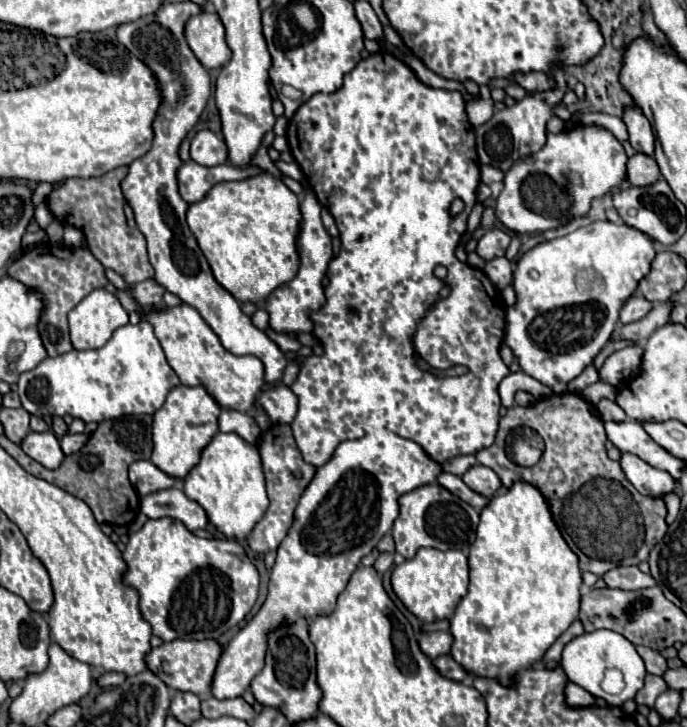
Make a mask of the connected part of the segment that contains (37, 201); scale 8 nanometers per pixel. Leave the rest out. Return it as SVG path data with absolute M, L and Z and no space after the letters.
M47 182L38 183L33 191L32 196L32 202L34 208L39 206L45 199L45 197L48 196L48 194L57 187L60 187L63 184L63 182L56 183L56 184L50 184Z

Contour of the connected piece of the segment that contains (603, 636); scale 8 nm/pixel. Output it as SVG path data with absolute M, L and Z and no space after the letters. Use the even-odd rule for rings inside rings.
M599 629L599 631L593 631L593 633L583 633L575 639L571 639L563 653L561 653L561 665L569 677L569 681L573 681L575 685L587 689L591 695L595 697L601 697L605 699L609 705L623 705L625 701L633 699L635 693L641 689L643 685L643 679L645 679L645 667L643 667L643 659L639 657L639 653L635 651L635 645L625 639L621 633L615 633L615 631L609 631L609 629ZM607 667L617 667L621 673L623 673L623 681L625 681L625 687L621 693L617 695L609 695L601 689L601 681L603 681L603 673Z

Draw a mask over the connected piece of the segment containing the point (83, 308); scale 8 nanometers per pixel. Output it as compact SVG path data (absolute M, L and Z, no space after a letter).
M95 289L69 311L71 345L77 351L103 347L115 329L127 325L129 317L117 295Z

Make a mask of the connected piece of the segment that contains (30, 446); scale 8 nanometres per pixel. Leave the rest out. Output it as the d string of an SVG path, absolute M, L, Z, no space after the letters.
M31 431L25 437L25 441L21 443L21 449L31 459L35 459L37 463L41 463L47 469L57 469L65 459L65 453L61 451L59 439L51 431L45 431L45 433Z

